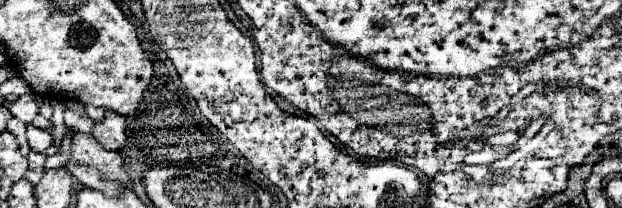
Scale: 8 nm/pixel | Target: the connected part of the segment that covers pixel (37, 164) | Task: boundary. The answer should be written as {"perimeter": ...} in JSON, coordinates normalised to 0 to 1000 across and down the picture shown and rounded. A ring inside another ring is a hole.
{"perimeter":[[[48,731],[48,808],[45,808],[45,827],[39,837],[39,856],[42,856],[51,894],[58,894],[58,885],[64,875],[68,837],[71,837],[71,769],[74,769],[74,750],[68,750],[68,740],[61,740],[61,731]]]}

